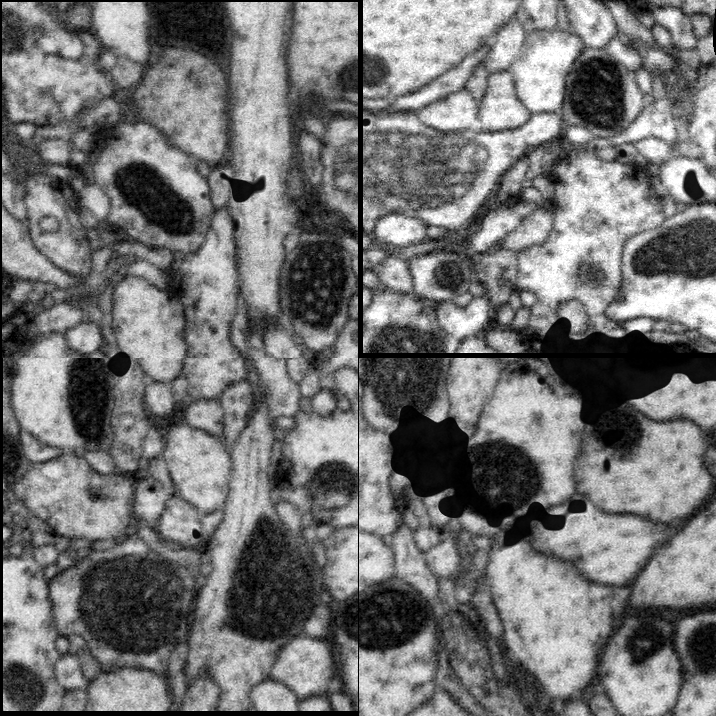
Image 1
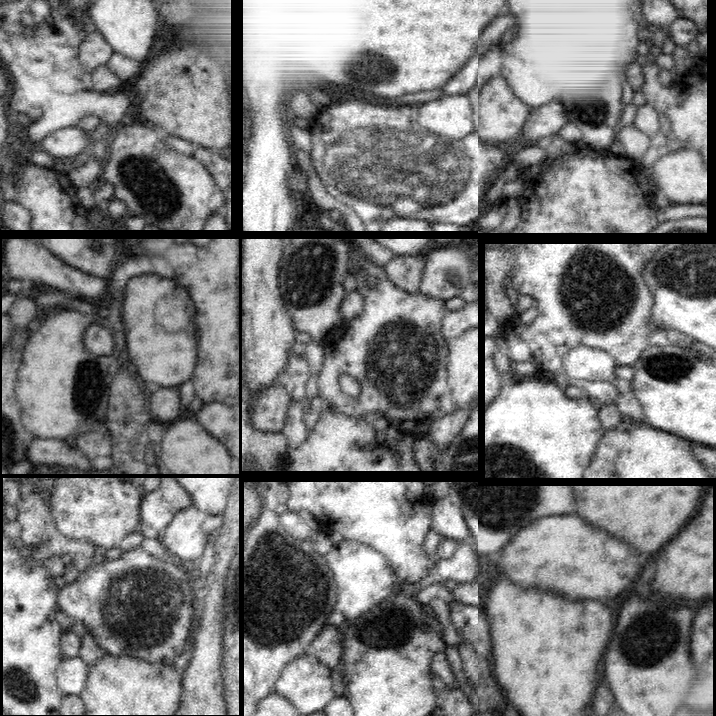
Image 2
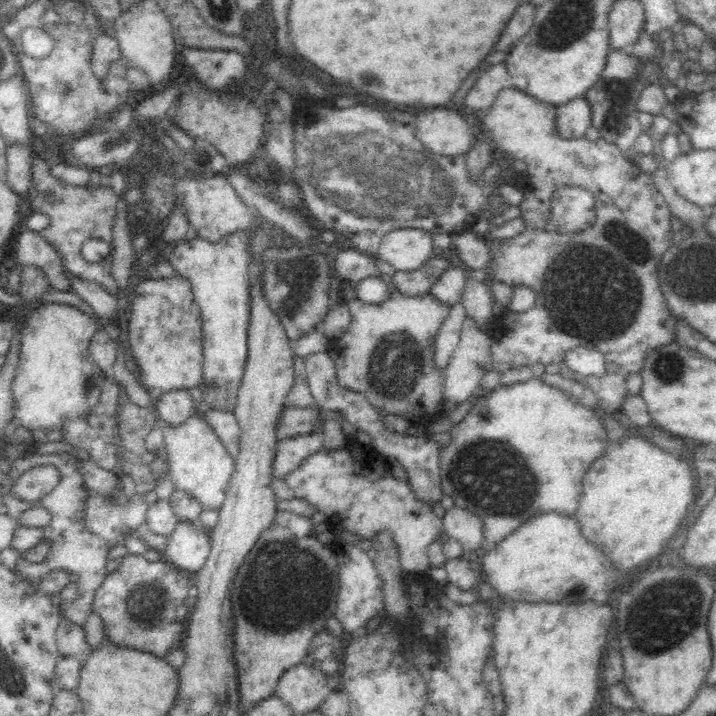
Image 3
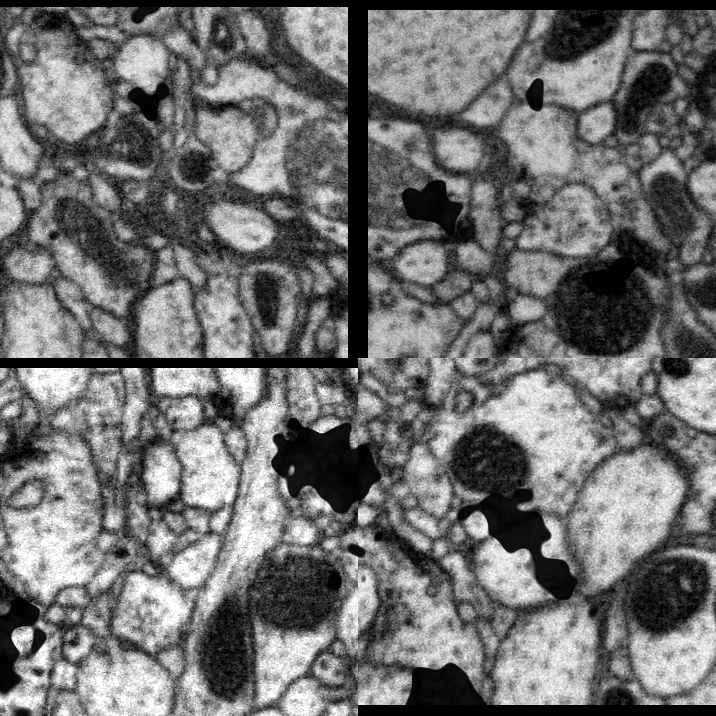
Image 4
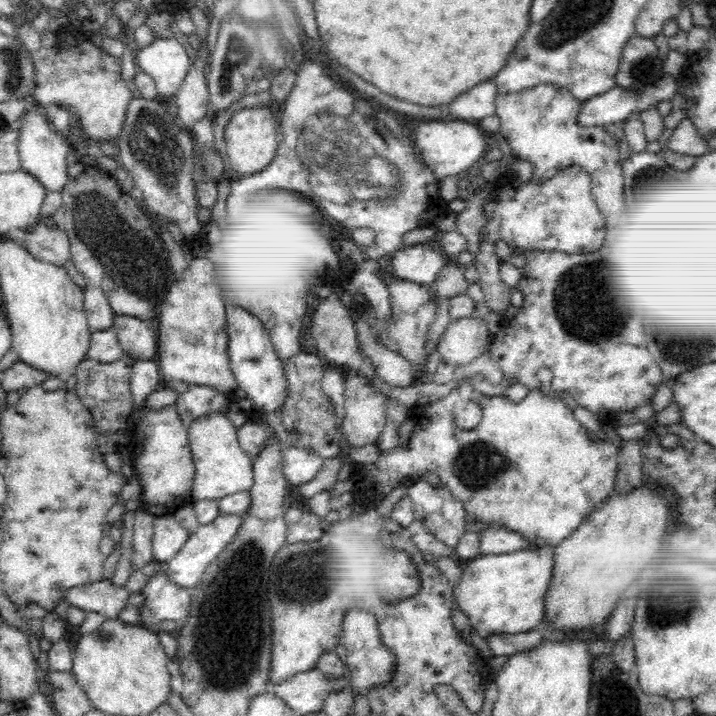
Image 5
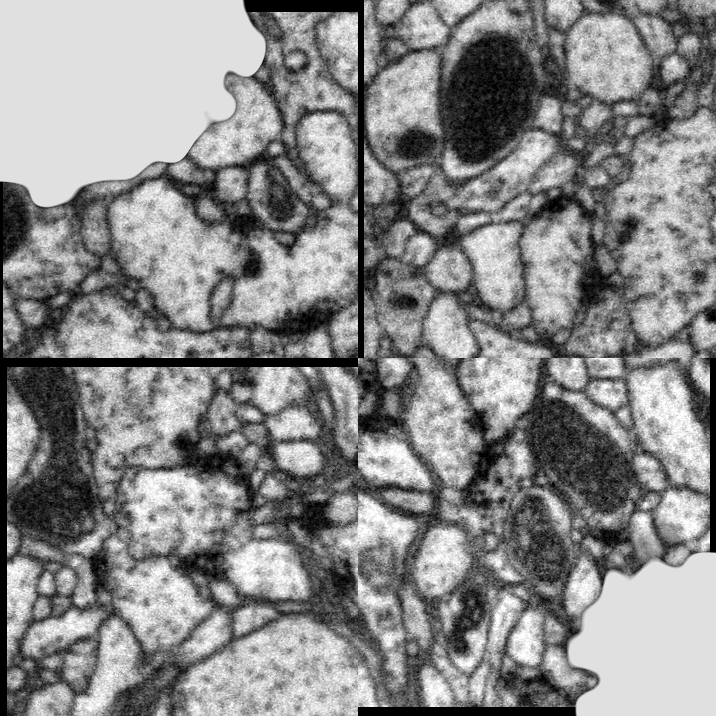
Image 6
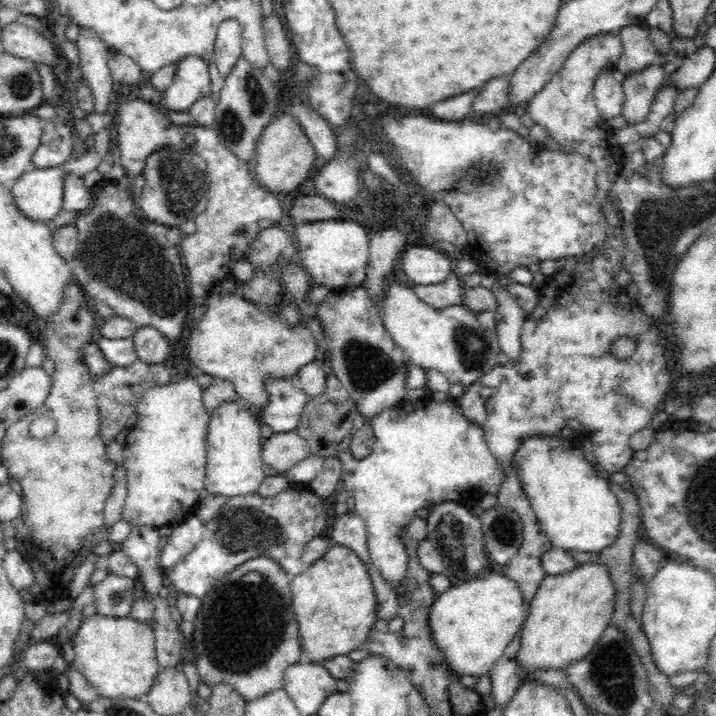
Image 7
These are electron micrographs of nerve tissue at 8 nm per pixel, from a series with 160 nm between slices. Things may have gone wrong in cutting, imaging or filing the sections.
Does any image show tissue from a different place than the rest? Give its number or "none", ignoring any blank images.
none

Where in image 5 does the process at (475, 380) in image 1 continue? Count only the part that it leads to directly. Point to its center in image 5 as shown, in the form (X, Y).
(465, 340)

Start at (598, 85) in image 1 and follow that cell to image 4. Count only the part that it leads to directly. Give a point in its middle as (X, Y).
(650, 79)

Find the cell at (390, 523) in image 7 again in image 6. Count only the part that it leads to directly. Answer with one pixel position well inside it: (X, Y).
(156, 237)

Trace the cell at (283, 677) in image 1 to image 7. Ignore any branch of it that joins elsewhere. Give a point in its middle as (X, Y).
(309, 685)

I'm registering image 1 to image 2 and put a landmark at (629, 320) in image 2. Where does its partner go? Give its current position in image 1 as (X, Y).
(626, 310)

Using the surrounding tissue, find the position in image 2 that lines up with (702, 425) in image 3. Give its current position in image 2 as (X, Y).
(709, 429)

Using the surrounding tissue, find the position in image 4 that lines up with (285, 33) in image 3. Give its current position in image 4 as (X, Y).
(274, 40)

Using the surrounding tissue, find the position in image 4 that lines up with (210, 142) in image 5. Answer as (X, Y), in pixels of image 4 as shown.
(199, 149)

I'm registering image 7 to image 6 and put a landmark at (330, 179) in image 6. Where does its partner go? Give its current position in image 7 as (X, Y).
(392, 548)

